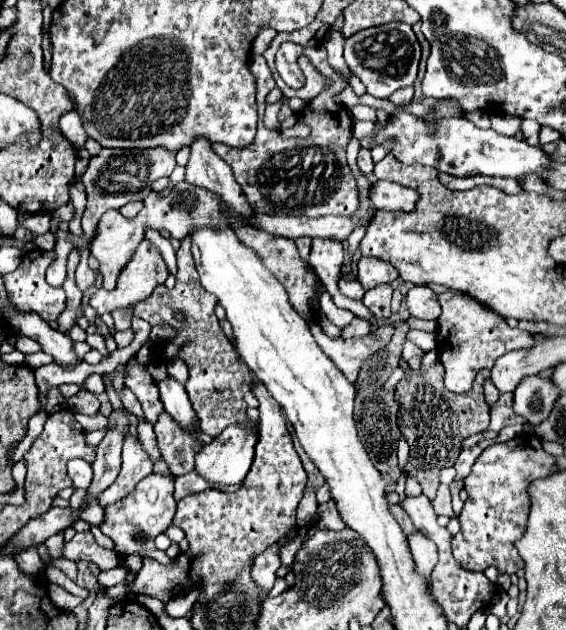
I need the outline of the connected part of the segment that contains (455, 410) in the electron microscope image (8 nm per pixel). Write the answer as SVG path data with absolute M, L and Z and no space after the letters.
M481 369L475 377L473 389L467 393L451 393L447 389L407 389L407 383L401 383L401 405L405 407L401 433L407 437L411 447L411 457L405 469L417 477L423 487L423 493L429 499L435 497L439 485L439 469L453 465L459 457L461 441L489 427L489 405L483 395L483 381L487 377L489 371Z

